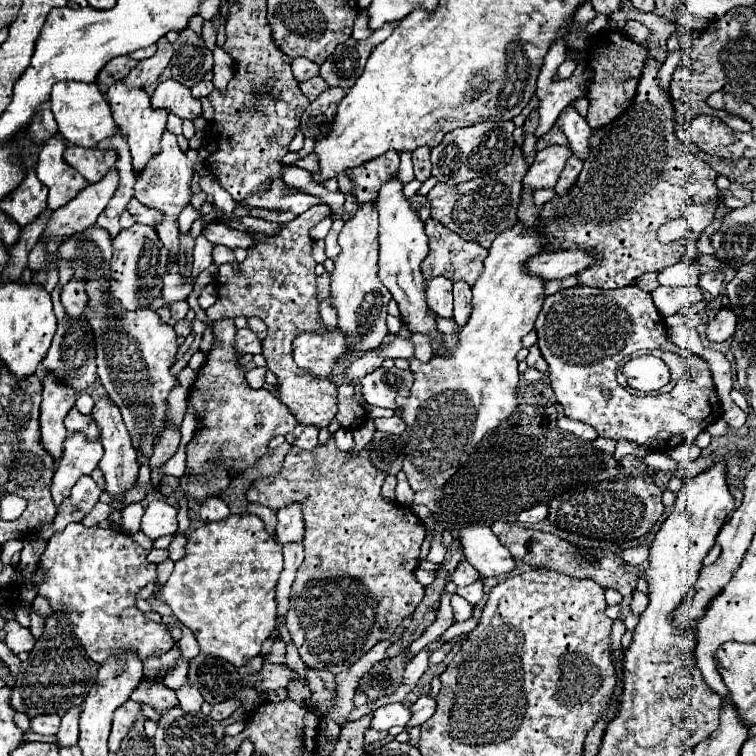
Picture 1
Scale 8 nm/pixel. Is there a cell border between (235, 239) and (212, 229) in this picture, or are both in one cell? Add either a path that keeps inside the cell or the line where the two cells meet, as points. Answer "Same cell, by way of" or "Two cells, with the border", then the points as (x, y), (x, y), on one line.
Same cell, by way of (229, 235)

